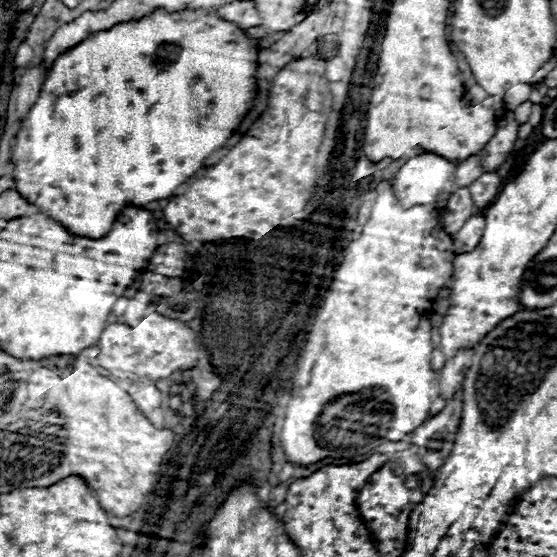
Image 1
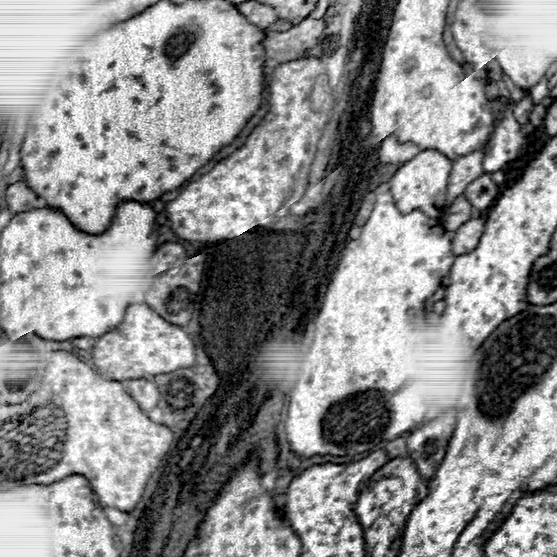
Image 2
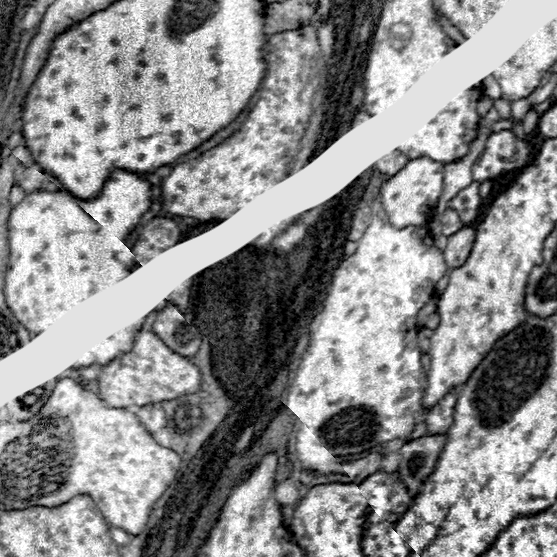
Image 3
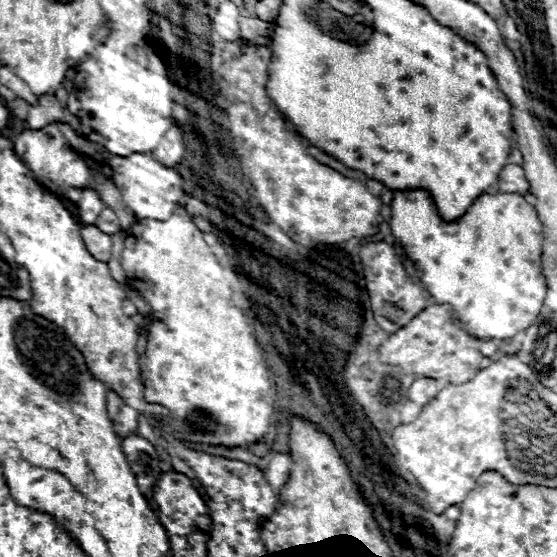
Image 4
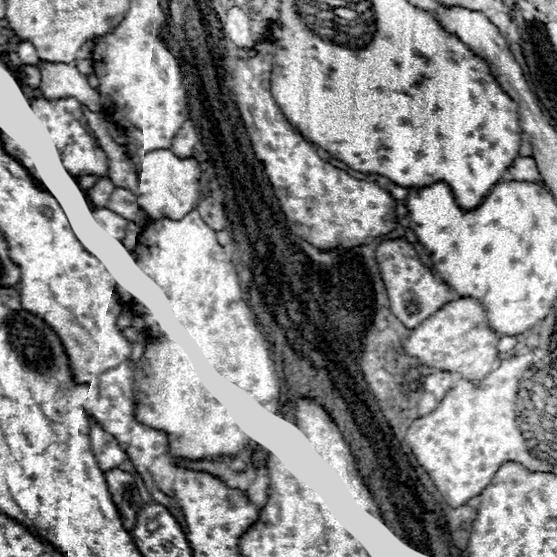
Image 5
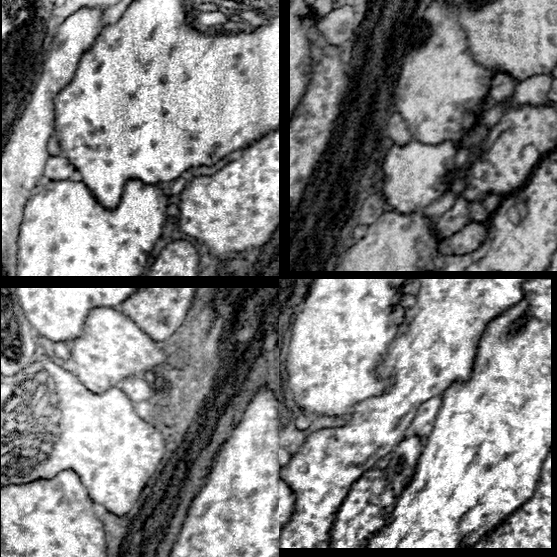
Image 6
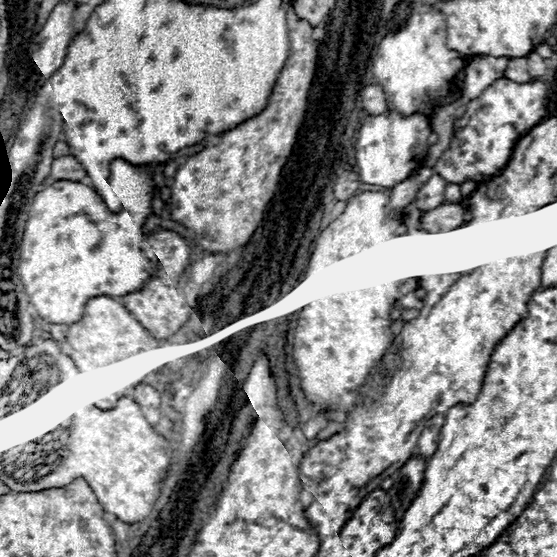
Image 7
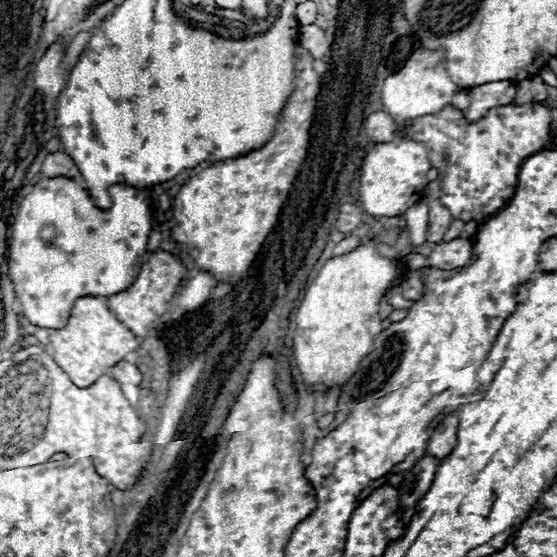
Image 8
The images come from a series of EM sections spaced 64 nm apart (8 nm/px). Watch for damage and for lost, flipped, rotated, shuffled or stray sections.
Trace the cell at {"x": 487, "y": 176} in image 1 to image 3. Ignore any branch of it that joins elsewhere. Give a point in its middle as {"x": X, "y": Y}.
{"x": 467, "y": 203}

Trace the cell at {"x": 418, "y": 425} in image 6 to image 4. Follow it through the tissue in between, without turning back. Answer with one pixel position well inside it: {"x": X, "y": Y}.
{"x": 123, "y": 420}

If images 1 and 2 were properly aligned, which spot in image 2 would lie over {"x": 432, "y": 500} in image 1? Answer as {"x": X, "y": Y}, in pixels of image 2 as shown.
{"x": 431, "y": 502}

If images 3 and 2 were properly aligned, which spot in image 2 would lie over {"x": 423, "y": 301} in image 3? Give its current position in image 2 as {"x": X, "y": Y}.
{"x": 429, "y": 286}

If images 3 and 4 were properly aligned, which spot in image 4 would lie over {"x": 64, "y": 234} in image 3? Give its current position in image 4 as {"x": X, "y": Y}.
{"x": 487, "y": 243}

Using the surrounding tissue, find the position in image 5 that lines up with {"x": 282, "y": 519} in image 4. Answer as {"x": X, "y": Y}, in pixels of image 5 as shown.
{"x": 267, "y": 542}

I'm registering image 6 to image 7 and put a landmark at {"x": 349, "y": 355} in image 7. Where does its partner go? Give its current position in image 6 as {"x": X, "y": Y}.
{"x": 346, "y": 345}

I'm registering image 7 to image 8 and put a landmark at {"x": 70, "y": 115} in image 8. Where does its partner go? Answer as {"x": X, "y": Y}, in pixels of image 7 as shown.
{"x": 69, "y": 91}

